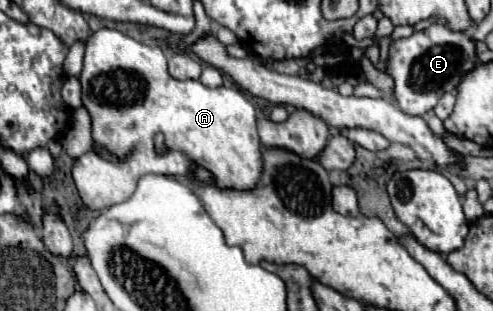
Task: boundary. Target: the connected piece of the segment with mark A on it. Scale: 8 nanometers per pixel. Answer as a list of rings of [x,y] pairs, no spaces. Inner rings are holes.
[[[101,28],[97,32],[93,32],[85,44],[85,60],[83,60],[83,72],[81,72],[81,100],[83,100],[83,108],[87,108],[89,116],[91,116],[91,134],[93,134],[93,146],[89,152],[81,154],[79,158],[73,158],[73,168],[71,168],[71,174],[73,174],[73,180],[75,180],[75,186],[77,186],[77,192],[83,200],[83,204],[89,208],[89,210],[103,210],[103,208],[109,208],[117,202],[123,202],[127,200],[135,186],[137,186],[137,180],[145,174],[165,174],[165,176],[175,176],[175,178],[181,178],[181,180],[191,180],[191,172],[195,168],[205,168],[211,172],[211,182],[215,184],[215,188],[219,190],[253,190],[257,188],[257,182],[263,174],[263,158],[261,158],[261,142],[259,142],[259,136],[257,136],[257,118],[255,118],[255,108],[253,104],[245,98],[245,94],[239,90],[239,88],[225,88],[225,86],[219,86],[219,88],[207,88],[203,86],[199,80],[175,80],[167,74],[167,58],[163,54],[163,50],[159,46],[147,46],[147,44],[141,44],[125,34],[121,34],[119,30],[109,30],[109,28]],[[155,134],[163,134],[165,136],[165,152],[157,152],[155,146],[153,146],[153,138]],[[95,148],[107,148],[107,152],[111,152],[117,162],[111,162],[107,158],[103,158]]]

